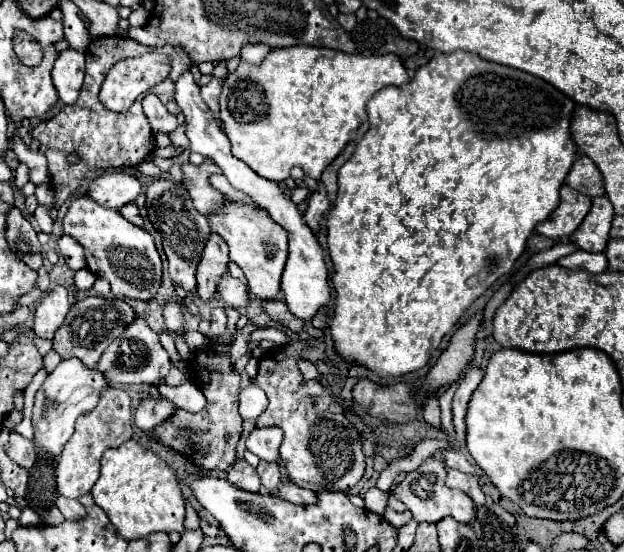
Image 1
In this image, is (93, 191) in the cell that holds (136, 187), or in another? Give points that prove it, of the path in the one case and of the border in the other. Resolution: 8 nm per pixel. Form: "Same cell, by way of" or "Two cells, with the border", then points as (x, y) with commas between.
Same cell, by way of (115, 190)

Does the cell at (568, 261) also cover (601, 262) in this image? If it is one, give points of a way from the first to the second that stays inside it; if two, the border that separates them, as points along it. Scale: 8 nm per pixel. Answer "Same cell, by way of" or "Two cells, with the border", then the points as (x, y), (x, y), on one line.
Same cell, by way of (596, 258)

